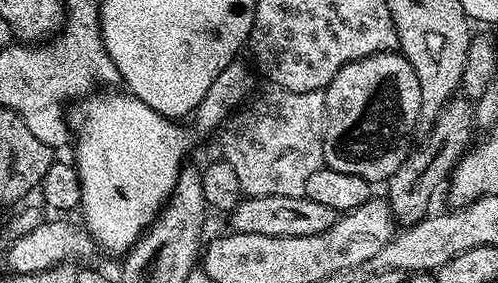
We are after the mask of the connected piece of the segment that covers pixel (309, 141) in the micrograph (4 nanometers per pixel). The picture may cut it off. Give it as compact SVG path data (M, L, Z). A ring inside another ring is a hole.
M273 88L270 91L262 98L254 97L224 123L220 131L221 150L225 153L222 155L235 168L235 176L239 176L246 195L304 198L307 179L325 166L325 95L319 90L291 92Z

